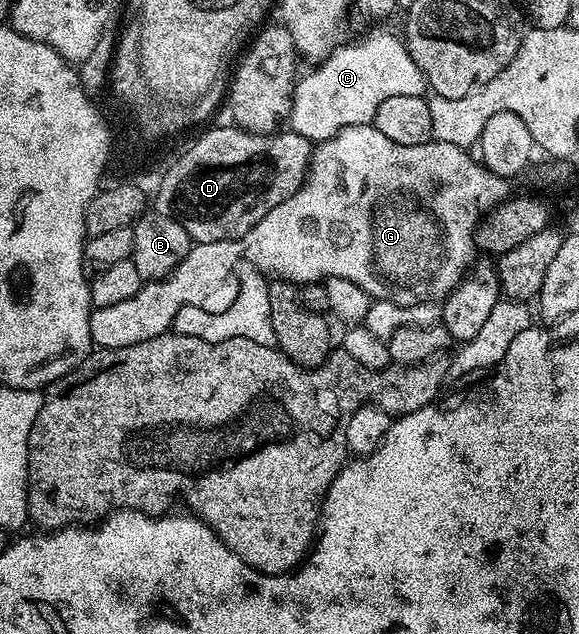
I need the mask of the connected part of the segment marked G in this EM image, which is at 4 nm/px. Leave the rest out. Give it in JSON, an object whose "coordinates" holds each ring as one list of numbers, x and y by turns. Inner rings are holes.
{"coordinates":[[373,125,345,127,343,131,336,132,330,139,321,140,313,148,310,157,310,169,306,173,305,181,302,182,302,188,292,197,280,201,280,205,276,205,276,209,272,209,267,215,260,217,260,221,256,221,254,228,247,235,243,235,240,242,229,239,228,241,216,241,215,243,194,243,190,248,188,257,184,257,184,261,180,261,180,265,176,265,176,269,167,279,155,279,143,282,142,288,135,295,128,297,124,301,116,301,116,305,94,307,90,312,90,342,98,349,104,347,108,349,120,349,121,347,136,345,149,339,155,339,158,335,167,334,174,326,176,313,180,313,180,309,184,305,206,307,209,304,210,294,225,281,226,274,237,265,242,251,246,254,246,259,250,262,247,264,251,268,257,269,267,276,284,279,287,283,295,285,321,283,328,279,344,277,348,281,356,281,356,285,360,285,360,289,364,289,364,293,368,293,371,300,374,301,387,299,389,303,395,303,401,307,421,307,433,304,435,301,445,300,446,296,451,295,454,292,454,288,466,278,472,264,475,262,476,244,474,233,478,230,478,224,495,207,506,202,512,195,509,187,511,184,506,177,497,176,496,173,490,171,475,156,474,160,470,154,471,152,465,147,457,147,451,143,440,143,437,141,431,141,424,145,400,145,396,141,392,141,391,138,386,137,380,129]]}

